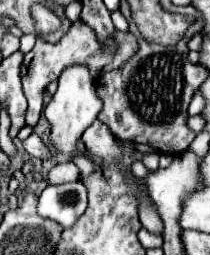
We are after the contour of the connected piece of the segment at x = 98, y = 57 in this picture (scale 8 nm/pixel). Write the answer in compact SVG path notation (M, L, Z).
M76 21L70 31L58 41L58 43L48 43L44 39L36 39L36 43L31 51L24 56L22 63L22 89L24 89L24 95L28 99L28 111L26 111L26 123L28 125L36 125L38 119L40 119L40 113L42 113L42 91L46 89L46 85L50 81L56 81L62 73L64 67L72 65L72 63L82 63L82 65L88 65L90 67L90 73L94 77L102 75L102 69L110 65L110 69L116 69L120 65L124 65L136 51L138 51L138 45L136 45L136 35L132 33L122 33L122 31L116 31L114 33L114 45L116 49L114 51L106 51L104 45L96 39L96 33L84 23L84 21Z

